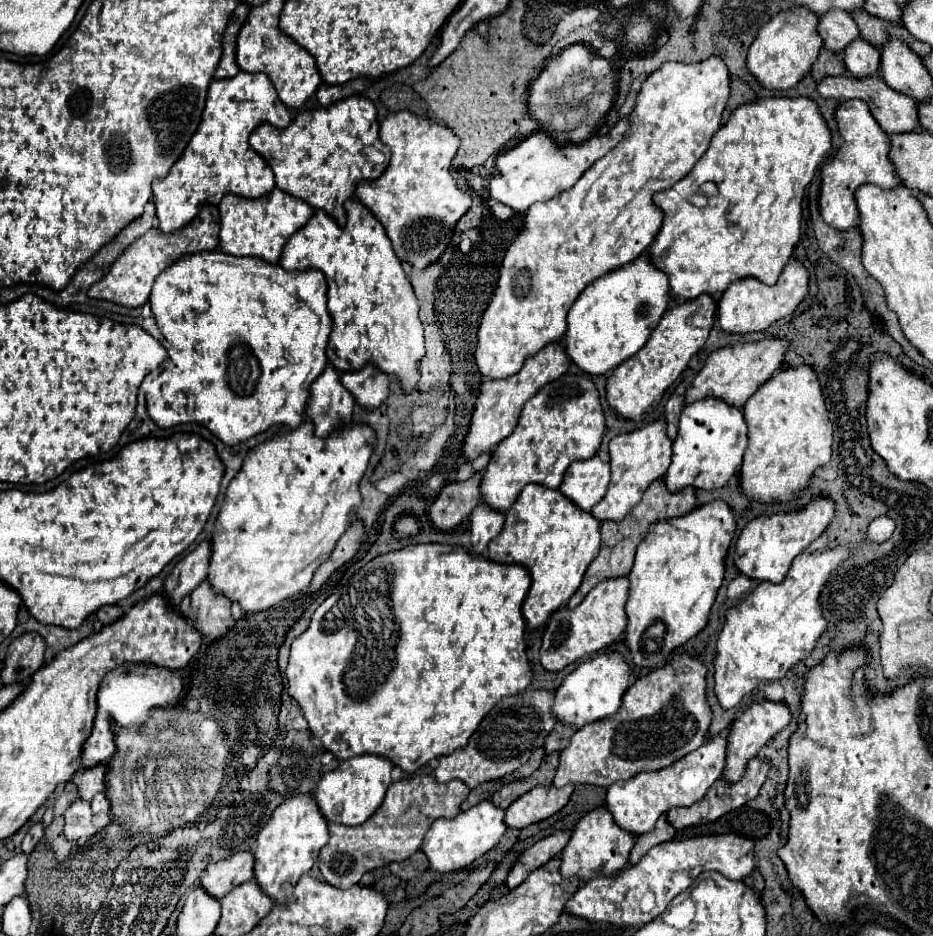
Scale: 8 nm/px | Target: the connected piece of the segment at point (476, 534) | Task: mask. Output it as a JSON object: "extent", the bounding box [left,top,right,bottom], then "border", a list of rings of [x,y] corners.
{"extent":[471,502,503,554],"border":[[[479,502],[475,506],[475,510],[471,512],[471,542],[477,554],[487,548],[489,540],[499,534],[503,520],[503,514],[499,510],[493,510],[485,502]]]}

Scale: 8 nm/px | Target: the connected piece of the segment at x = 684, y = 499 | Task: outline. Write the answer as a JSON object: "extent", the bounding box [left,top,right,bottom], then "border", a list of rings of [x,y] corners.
{"extent":[569,480,695,608],"border":[[[655,480],[649,490],[645,492],[643,500],[621,520],[621,522],[611,522],[611,520],[605,520],[601,524],[601,552],[599,556],[589,564],[587,572],[585,572],[585,578],[579,586],[579,590],[571,596],[569,600],[569,608],[575,608],[583,602],[583,598],[587,596],[587,592],[591,588],[595,588],[599,582],[607,580],[607,578],[615,578],[615,576],[627,576],[631,572],[631,566],[633,566],[633,558],[635,558],[635,550],[639,546],[639,542],[645,538],[651,522],[657,522],[657,520],[667,520],[667,518],[675,518],[675,516],[683,516],[687,512],[691,512],[695,508],[695,488],[687,486],[683,488],[681,492],[669,492],[665,482],[663,480]]]}

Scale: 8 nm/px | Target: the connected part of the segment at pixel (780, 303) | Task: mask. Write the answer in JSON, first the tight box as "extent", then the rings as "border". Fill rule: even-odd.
{"extent":[717,258,807,334],"border":[[[791,258],[789,264],[783,268],[777,284],[773,284],[773,286],[767,286],[751,276],[743,278],[743,280],[735,280],[735,284],[731,282],[731,286],[723,292],[723,296],[719,300],[717,324],[721,330],[733,332],[733,334],[761,332],[771,322],[793,314],[805,296],[807,296],[807,268],[797,258]]]}

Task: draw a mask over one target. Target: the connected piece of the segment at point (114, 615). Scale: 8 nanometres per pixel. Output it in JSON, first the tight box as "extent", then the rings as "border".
{"extent":[95,606,123,624],"border":[[[103,606],[103,608],[97,610],[95,616],[97,616],[99,622],[103,622],[103,624],[111,624],[111,622],[115,622],[117,618],[123,616],[123,610],[121,610],[121,606]]]}

